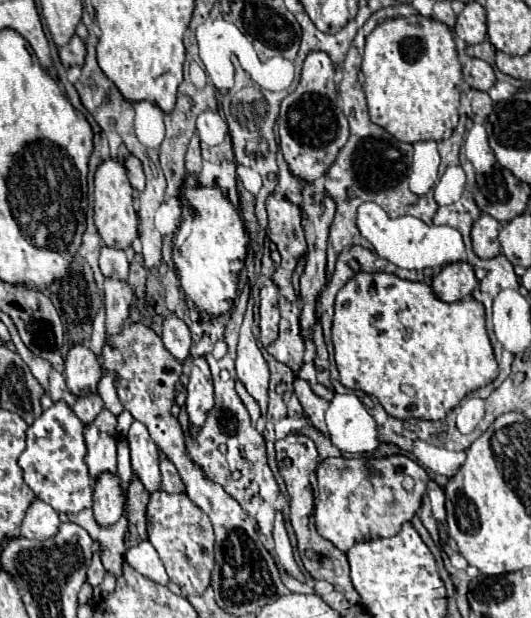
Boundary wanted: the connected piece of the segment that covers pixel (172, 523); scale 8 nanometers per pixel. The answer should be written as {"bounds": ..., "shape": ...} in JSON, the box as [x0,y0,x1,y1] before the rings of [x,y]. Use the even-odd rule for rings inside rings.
{"bounds":[146,493,214,595],"shape":[[[152,493],[150,495],[150,505],[147,505],[146,511],[148,540],[156,553],[160,555],[160,561],[166,567],[166,573],[170,577],[170,581],[174,581],[180,589],[182,595],[202,595],[208,587],[210,587],[210,577],[214,571],[214,531],[212,531],[212,523],[206,517],[206,513],[202,509],[198,509],[198,505],[194,505],[190,501],[190,497],[186,497],[186,493]]]}

